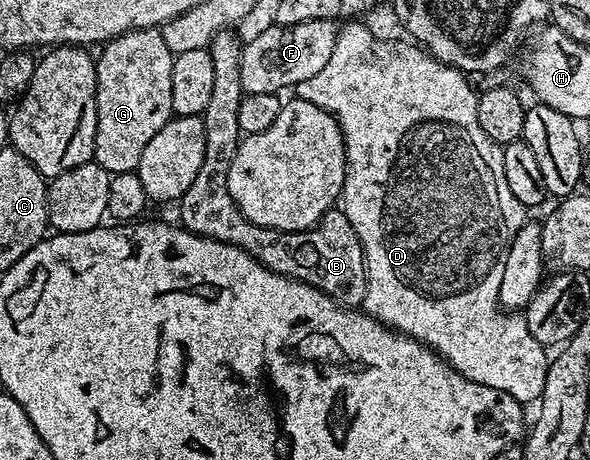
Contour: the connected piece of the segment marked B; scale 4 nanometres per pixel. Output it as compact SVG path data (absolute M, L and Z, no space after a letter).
M233 30L215 33L209 44L215 83L211 90L211 102L207 102L207 110L203 113L203 163L179 201L180 227L203 238L227 242L243 250L275 274L283 274L292 280L315 286L342 308L360 309L365 303L367 290L365 255L359 242L359 234L355 234L355 226L347 222L344 211L326 212L321 217L319 226L304 228L301 232L284 232L271 230L267 226L255 226L255 222L248 220L243 210L235 206L235 198L231 198L227 178L231 174L231 162L235 162L235 150L239 150L243 135L239 130L239 102L243 95L240 84L242 47L242 40Z

